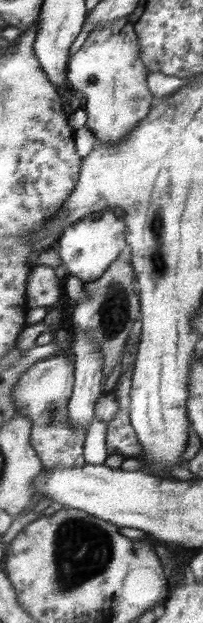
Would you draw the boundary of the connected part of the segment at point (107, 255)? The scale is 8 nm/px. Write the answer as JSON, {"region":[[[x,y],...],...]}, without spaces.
{"region":[[[111,210],[104,211],[97,216],[85,217],[77,220],[69,228],[65,228],[58,238],[59,257],[62,265],[67,267],[68,276],[80,277],[83,283],[97,281],[112,263],[126,249],[126,223],[124,217],[117,217]]]}

